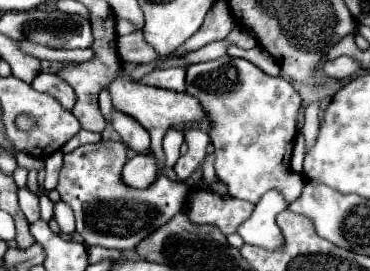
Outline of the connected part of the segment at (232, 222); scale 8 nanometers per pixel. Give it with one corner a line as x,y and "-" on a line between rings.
191,187
187,199
191,199
191,207
187,207
191,223
215,225
225,235
235,233
239,223
247,221
255,209
253,203
231,199
229,195
217,195
205,187

